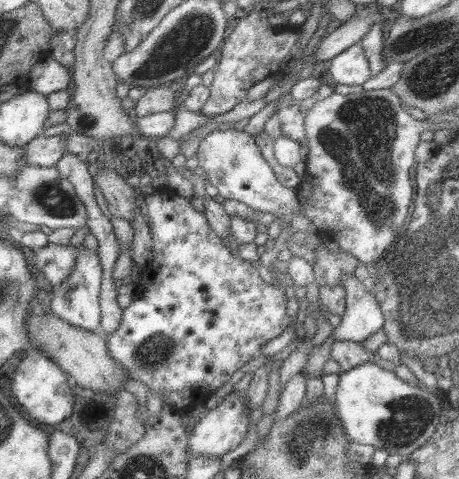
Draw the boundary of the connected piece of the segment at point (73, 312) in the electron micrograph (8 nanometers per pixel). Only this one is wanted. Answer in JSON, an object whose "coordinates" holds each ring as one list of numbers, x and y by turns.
{"coordinates":[[82,244,77,246,77,258,70,275,60,285,51,286,51,302,49,308,53,315,68,325,93,332,99,325,99,287,101,269,98,256,94,252,83,250]]}

